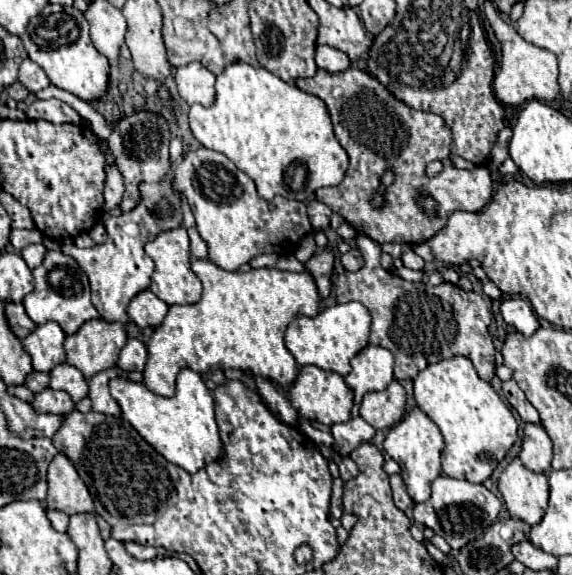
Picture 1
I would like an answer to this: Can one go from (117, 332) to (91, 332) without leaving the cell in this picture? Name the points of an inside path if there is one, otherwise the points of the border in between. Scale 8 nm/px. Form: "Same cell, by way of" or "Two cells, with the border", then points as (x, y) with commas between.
Same cell, by way of (108, 337)

